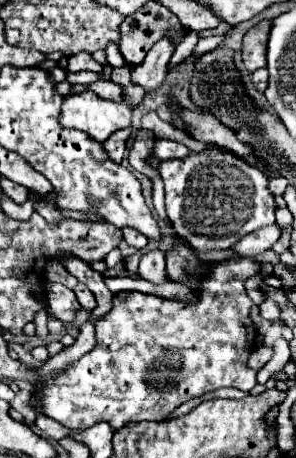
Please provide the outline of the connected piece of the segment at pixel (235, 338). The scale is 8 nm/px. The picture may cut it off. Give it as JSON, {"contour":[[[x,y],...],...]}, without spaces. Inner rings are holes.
{"contour":[[[231,259],[231,261],[223,261],[219,265],[213,265],[207,273],[207,277],[203,277],[203,281],[199,281],[197,287],[193,289],[199,289],[201,293],[201,299],[199,303],[177,303],[177,301],[169,301],[169,299],[159,299],[155,295],[145,295],[136,291],[121,291],[121,293],[115,293],[113,295],[113,307],[111,311],[103,317],[103,319],[97,319],[95,321],[95,347],[83,355],[81,359],[65,365],[65,369],[61,373],[57,373],[55,377],[51,379],[45,379],[41,381],[41,385],[37,387],[37,391],[31,395],[31,407],[41,413],[41,415],[47,415],[55,421],[59,421],[61,425],[67,425],[69,429],[87,429],[91,425],[97,425],[101,421],[107,421],[115,431],[121,429],[123,425],[127,423],[139,423],[139,421],[165,421],[181,403],[185,403],[187,399],[193,399],[193,397],[201,397],[213,389],[219,389],[219,387],[237,387],[237,389],[253,389],[257,385],[257,371],[249,369],[247,361],[249,361],[249,355],[251,351],[255,349],[255,337],[257,337],[257,331],[253,327],[253,321],[249,319],[249,309],[253,307],[253,301],[249,299],[247,291],[245,291],[245,281],[253,275],[257,275],[261,271],[261,263],[255,261],[255,259]]]}

